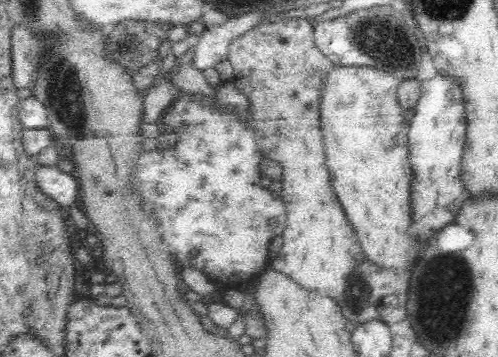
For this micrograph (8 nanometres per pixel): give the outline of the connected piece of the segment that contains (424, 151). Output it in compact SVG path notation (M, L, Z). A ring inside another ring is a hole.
M437 72L437 75L434 76L432 80L424 80L420 82L421 88L421 98L418 100L416 108L416 114L411 120L408 122L408 132L407 132L407 147L409 148L409 163L411 164L412 173L414 173L414 178L412 178L412 185L410 185L410 202L411 202L411 223L409 226L409 234L413 236L413 238L417 238L419 242L422 242L424 238L428 238L428 240L438 233L446 226L446 224L450 224L452 220L454 220L454 216L460 212L461 206L468 196L466 190L464 190L464 184L462 181L462 172L461 172L461 158L463 155L463 148L466 140L466 115L464 115L464 96L461 93L460 85L454 82L454 79L450 79L450 77L444 77Z

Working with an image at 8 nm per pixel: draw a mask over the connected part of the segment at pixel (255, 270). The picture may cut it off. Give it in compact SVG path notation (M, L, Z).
M184 93L160 118L172 132L178 134L180 142L172 150L144 152L138 160L138 166L134 168L134 184L138 184L140 194L152 202L152 210L156 210L156 216L162 224L164 242L180 260L180 264L190 262L190 250L198 250L202 258L194 258L194 266L208 274L210 280L236 288L240 282L252 283L254 280L250 278L258 276L266 268L270 240L274 234L278 236L284 230L286 214L280 198L274 198L260 186L258 164L262 154L258 154L255 136L245 126L244 116L213 110L213 105L203 97L208 96Z

